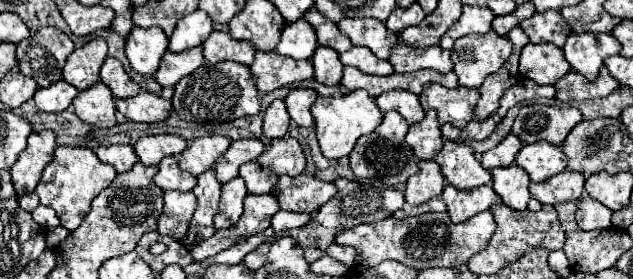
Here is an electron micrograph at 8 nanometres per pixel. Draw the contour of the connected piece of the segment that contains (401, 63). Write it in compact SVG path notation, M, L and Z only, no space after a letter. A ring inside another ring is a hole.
M403 41L397 47L393 47L389 63L393 65L397 73L421 71L421 69L435 69L439 73L449 73L453 69L451 53L441 49L439 45L415 49L415 47L405 45Z

